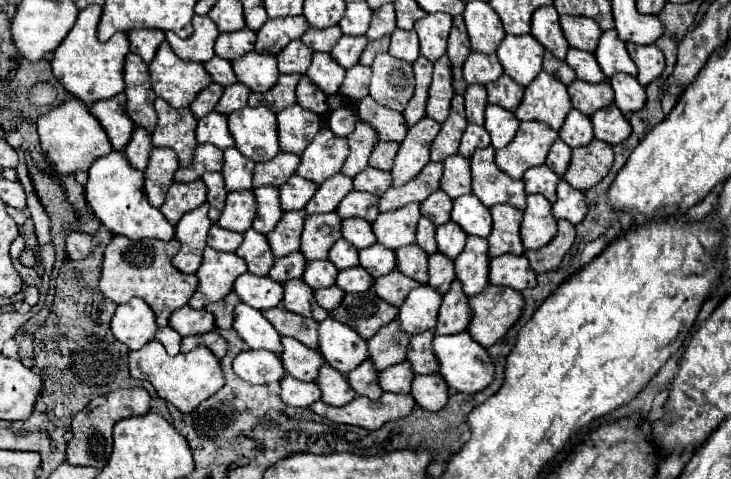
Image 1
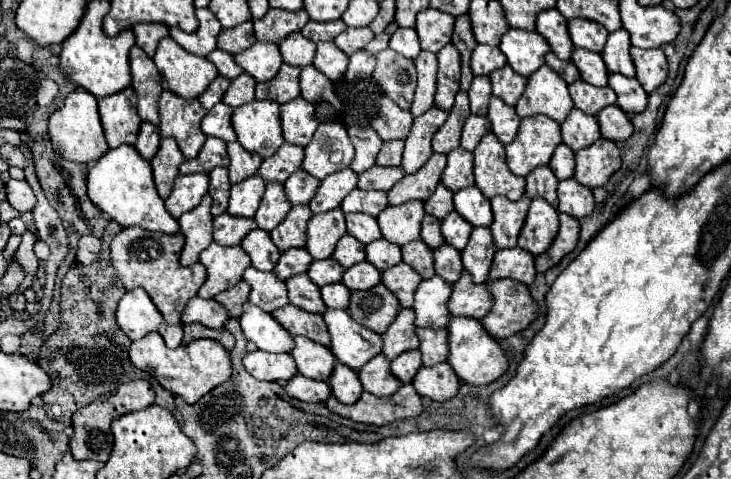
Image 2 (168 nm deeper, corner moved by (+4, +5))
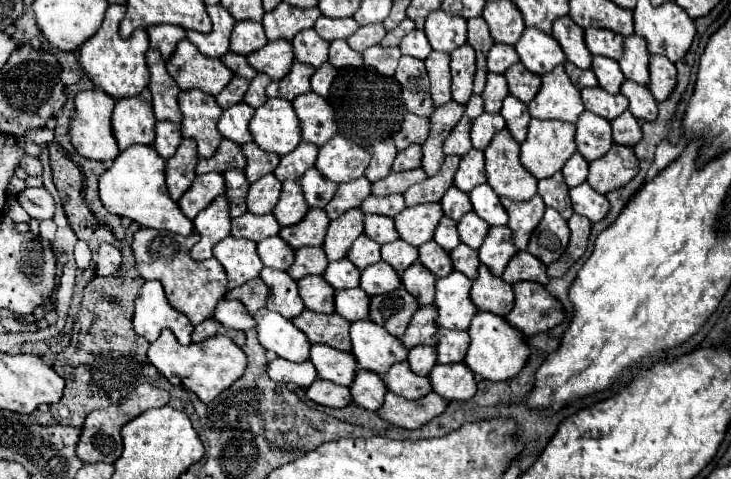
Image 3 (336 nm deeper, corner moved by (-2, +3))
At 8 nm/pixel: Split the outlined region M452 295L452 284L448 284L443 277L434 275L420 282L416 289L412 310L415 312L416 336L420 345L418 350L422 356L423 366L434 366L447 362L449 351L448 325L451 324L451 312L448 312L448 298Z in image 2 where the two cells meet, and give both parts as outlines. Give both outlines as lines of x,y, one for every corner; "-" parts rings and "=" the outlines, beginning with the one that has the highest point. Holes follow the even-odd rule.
434,275
420,282
416,289
412,310
415,312
415,326
418,328
440,329
451,324
448,312
448,298
452,295
452,284
443,277
=
448,328
416,329
420,345
418,350
422,356
423,366
434,366
439,363
447,362
449,351

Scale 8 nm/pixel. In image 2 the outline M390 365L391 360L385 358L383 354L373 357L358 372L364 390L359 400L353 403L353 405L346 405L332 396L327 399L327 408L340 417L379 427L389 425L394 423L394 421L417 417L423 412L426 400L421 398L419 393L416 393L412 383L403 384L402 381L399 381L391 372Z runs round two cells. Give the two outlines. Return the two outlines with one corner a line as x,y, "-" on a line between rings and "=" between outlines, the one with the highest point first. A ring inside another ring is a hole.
379,354
368,361
362,369
359,369
359,379
363,384
364,392
384,397
393,395
403,386
403,382
391,372
390,365
391,360
=
406,383
390,396
378,397
364,392
353,405
341,403
332,396
328,397
326,405
340,417
380,427
417,417
423,412
426,400
416,393
412,383

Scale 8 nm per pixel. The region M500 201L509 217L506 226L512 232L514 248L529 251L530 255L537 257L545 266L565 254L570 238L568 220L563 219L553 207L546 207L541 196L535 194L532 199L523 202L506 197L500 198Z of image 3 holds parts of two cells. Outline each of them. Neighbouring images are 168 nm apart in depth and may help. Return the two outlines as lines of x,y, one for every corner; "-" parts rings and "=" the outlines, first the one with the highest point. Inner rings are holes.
538,194
523,202
513,201
506,197
500,198
500,201
509,217
506,226
512,232
514,248
527,250
531,234
545,212
545,202
=
546,207
541,221
531,234
526,251
545,266
550,265
565,254
569,238
568,220
563,219
553,207

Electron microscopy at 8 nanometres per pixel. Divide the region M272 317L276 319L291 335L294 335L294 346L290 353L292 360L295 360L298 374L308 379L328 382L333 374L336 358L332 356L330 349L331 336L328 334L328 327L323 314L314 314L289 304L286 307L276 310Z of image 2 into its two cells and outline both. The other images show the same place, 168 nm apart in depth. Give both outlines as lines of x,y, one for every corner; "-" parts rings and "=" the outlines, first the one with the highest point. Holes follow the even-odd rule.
289,304
276,310
272,317
276,319
291,335
303,336
315,343
329,347
331,336
323,314
314,314
=
294,336
294,346
290,353
295,360
298,374
308,379
328,382
333,374
336,358
330,347
311,341
303,336

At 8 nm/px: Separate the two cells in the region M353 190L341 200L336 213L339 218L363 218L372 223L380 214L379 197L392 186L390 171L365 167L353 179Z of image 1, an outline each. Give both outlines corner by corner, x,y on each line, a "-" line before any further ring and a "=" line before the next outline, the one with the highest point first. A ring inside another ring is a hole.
368,165
352,180
353,189
375,194
378,197
381,197
385,190
392,186
390,171
379,170
=
353,189
341,200
336,213
342,219
357,217
372,223
380,214
378,203
379,197
375,196
375,194

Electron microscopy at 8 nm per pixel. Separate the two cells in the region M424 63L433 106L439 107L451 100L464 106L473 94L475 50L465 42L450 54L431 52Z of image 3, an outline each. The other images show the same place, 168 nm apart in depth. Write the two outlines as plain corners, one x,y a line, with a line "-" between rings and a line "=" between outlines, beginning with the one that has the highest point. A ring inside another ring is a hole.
465,42
450,53
452,101
465,105
473,94
476,71
475,50
=
433,51
424,59
430,82
430,98
439,107
452,100
450,54

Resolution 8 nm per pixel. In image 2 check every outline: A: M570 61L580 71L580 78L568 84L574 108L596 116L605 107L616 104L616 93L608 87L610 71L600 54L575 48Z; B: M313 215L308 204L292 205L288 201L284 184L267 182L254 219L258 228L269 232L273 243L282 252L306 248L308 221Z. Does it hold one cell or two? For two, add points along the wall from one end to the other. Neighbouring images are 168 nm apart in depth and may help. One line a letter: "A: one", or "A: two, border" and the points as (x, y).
A: two, border (579, 78), (596, 86), (607, 86)
B: two, border (292, 205), (284, 219), (269, 232)

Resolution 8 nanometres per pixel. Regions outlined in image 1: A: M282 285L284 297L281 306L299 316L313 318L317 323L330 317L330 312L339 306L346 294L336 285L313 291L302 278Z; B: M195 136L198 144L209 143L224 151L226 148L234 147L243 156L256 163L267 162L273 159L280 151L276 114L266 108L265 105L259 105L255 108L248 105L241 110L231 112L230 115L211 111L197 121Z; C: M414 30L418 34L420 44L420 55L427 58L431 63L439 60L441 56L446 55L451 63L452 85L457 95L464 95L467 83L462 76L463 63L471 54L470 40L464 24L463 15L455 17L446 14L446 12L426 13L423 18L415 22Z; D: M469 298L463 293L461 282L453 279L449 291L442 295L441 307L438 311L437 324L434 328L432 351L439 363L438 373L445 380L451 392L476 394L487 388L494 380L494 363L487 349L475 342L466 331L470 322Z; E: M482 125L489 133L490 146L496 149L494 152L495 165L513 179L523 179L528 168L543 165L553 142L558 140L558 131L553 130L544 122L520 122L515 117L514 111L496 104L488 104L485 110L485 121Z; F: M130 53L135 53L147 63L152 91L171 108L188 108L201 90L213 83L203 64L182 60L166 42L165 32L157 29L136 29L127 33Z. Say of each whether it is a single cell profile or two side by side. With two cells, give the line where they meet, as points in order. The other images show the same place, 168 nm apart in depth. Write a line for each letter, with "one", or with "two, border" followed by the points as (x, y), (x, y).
A: two, border (314, 291), (314, 299), (329, 312)
B: two, border (227, 115), (227, 129), (232, 136), (234, 146)
C: two, border (452, 17), (445, 48), (446, 54)
D: two, border (465, 331), (450, 333), (436, 335)
E: two, border (520, 122), (514, 136), (504, 147), (496, 149)
F: two, border (165, 41), (158, 46), (148, 65)

